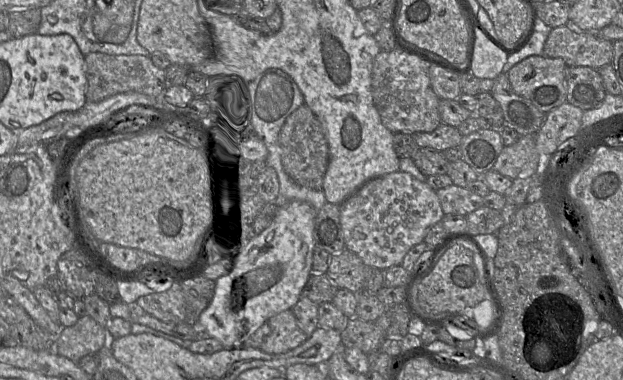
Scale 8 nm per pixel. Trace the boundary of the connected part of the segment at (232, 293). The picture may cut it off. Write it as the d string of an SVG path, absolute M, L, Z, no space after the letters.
M292 200L279 208L269 224L251 231L241 243L232 263L215 280L213 297L197 322L224 348L244 346L244 342L270 317L292 309L312 272L314 208Z

